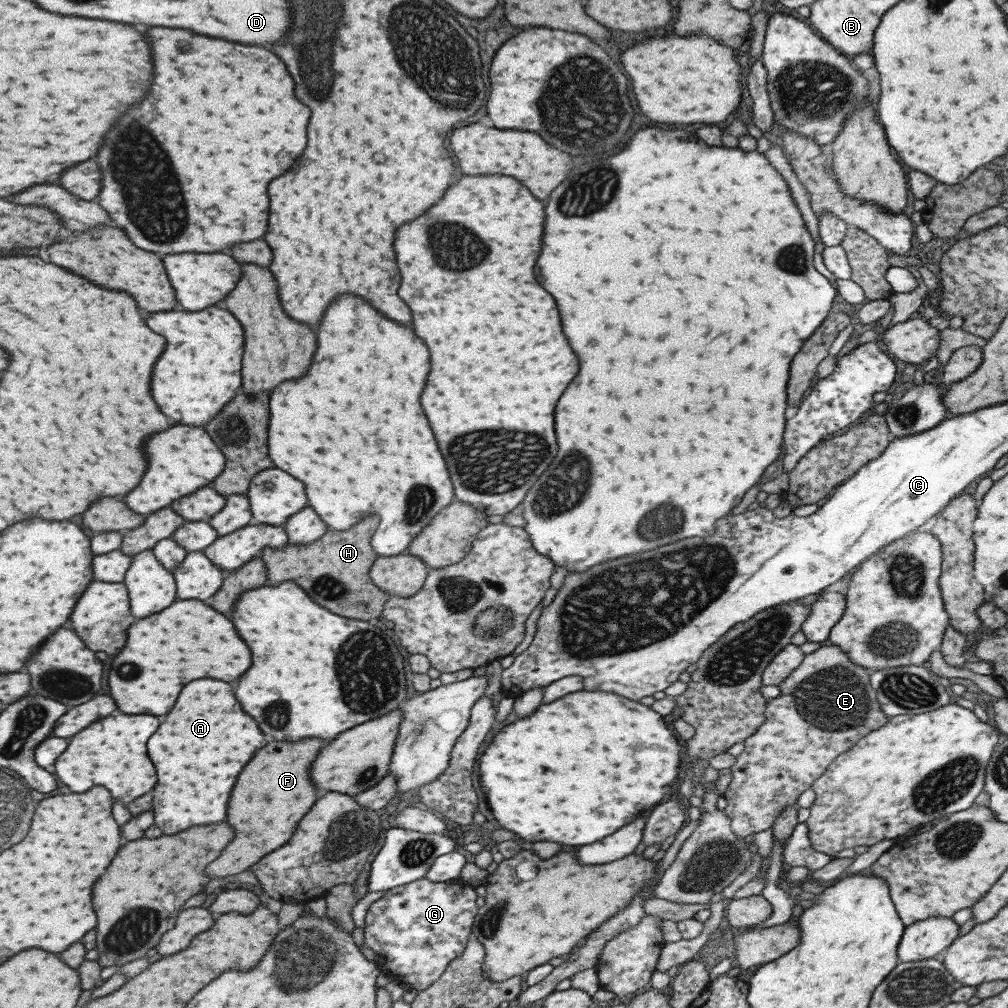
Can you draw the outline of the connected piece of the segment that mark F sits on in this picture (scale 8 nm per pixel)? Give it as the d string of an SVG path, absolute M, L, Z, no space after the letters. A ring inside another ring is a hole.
M314 738L302 742L270 742L254 754L254 758L238 776L228 804L226 822L234 828L236 836L220 854L220 858L206 868L206 876L236 876L290 840L298 820L318 798L316 788L308 780L308 770L320 746L322 742Z

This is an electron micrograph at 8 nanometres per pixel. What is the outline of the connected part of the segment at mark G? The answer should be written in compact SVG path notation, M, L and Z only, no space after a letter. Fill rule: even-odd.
M421 879L410 882L410 884L404 884L387 890L379 900L376 900L367 908L365 924L363 926L364 942L368 948L374 950L379 956L378 966L381 972L388 974L392 981L396 980L398 984L405 985L406 989L422 991L426 990L431 984L434 984L434 982L442 976L444 970L448 968L448 964L450 964L454 958L458 958L458 956L466 950L466 942L468 942L468 938L471 937L472 927L479 909L478 904L476 904L476 898L478 898L478 895L476 895L475 887L472 886L472 884L457 882L456 880L434 882Z

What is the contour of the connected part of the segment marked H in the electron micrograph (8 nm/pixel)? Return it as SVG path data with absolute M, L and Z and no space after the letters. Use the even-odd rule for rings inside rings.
M368 516L354 528L346 531L328 529L322 538L312 544L286 544L284 548L266 548L259 555L267 568L267 584L278 586L286 580L294 581L312 596L320 606L340 616L352 616L354 620L379 622L388 592L378 588L370 580L370 571L378 553L372 548L371 538L378 526L376 516ZM322 582L322 584L316 584Z

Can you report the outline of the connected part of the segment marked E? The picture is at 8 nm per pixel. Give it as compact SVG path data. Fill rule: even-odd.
M836 645L821 646L816 651L806 654L800 666L798 666L784 682L781 682L779 687L780 696L767 700L765 706L765 721L760 725L760 728L758 728L753 736L750 736L743 742L746 748L744 748L744 752L736 757L736 764L730 768L732 771L732 780L728 788L726 788L725 792L722 794L726 801L728 801L725 812L730 817L732 832L734 832L738 838L745 838L748 834L756 834L757 832L772 828L774 820L780 816L780 813L783 812L788 805L797 804L800 794L811 788L813 782L822 776L822 773L839 754L848 751L848 748L850 748L852 744L856 744L856 742L858 742L860 738L864 738L868 732L872 732L872 730L884 726L890 719L890 717L882 711L882 708L880 708L880 703L878 703L878 699L876 698L876 691L871 687L870 670L862 668L858 666L858 664L854 664L852 660L846 656L846 652Z

